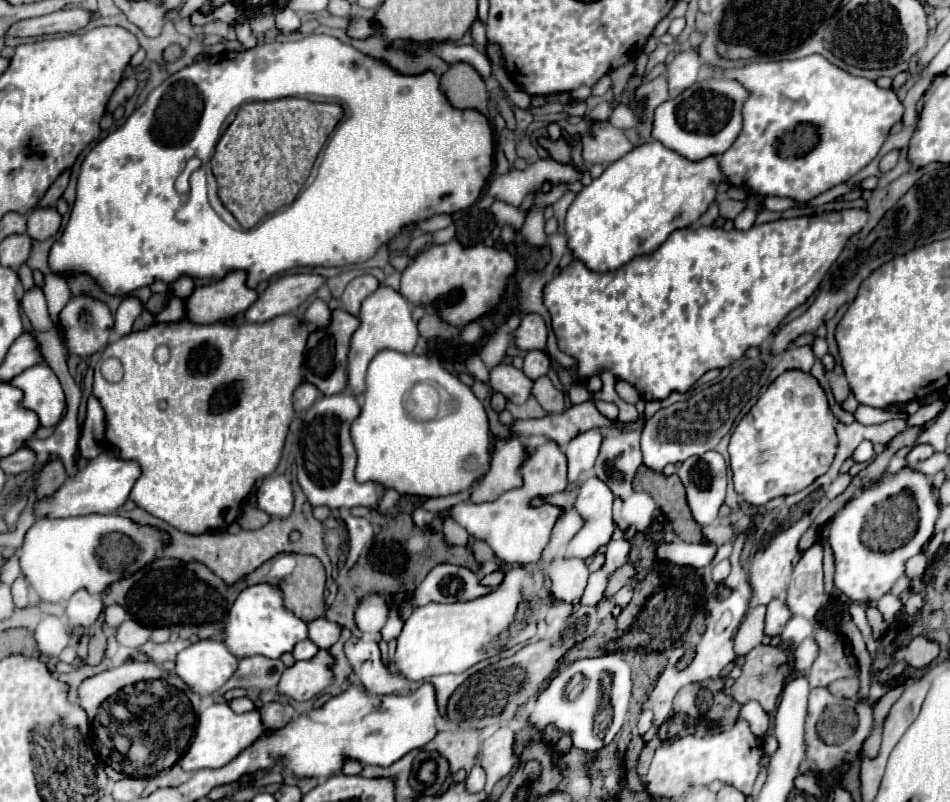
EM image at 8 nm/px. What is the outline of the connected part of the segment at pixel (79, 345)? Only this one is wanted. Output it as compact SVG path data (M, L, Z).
M88 295L72 297L62 309L60 321L66 333L66 353L82 357L102 351L114 327L114 317L106 303Z

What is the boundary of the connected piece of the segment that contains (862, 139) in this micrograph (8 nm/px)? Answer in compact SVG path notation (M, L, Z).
M808 55L780 63L748 63L736 69L710 69L712 73L738 81L748 91L748 99L742 107L742 131L736 143L720 155L720 169L730 185L762 197L810 201L838 183L852 179L876 157L890 135L890 129L900 123L904 113L904 107L892 89L880 89L870 79L854 77L822 55Z

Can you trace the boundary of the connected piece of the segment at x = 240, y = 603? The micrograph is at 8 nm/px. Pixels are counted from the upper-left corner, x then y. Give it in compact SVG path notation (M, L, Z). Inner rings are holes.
M258 583L252 587L244 587L238 593L226 613L220 633L222 643L238 659L256 655L262 655L266 659L280 659L284 653L292 653L296 643L308 639L308 623L284 607L284 595L280 587L270 583Z

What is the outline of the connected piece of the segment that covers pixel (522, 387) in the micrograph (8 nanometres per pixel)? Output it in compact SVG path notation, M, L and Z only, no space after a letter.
M496 365L490 369L490 387L512 403L524 403L532 393L532 381L512 365Z

